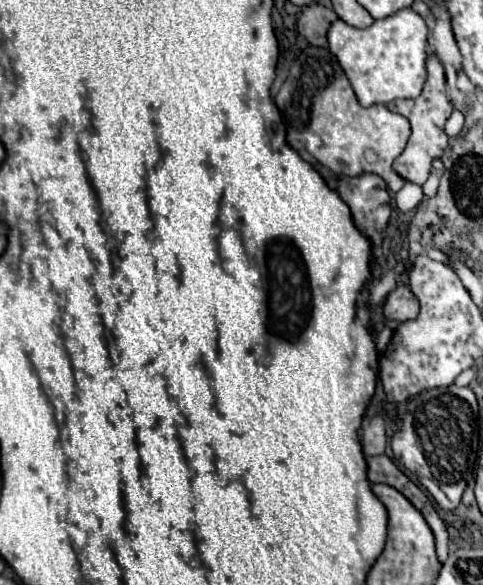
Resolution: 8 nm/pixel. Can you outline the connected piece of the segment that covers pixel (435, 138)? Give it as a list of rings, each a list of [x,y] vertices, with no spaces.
[[[435,56],[427,58],[427,72],[429,72],[429,76],[427,76],[423,94],[419,98],[413,98],[413,100],[395,100],[395,102],[387,104],[389,110],[403,114],[409,120],[409,124],[411,124],[411,138],[409,138],[407,148],[403,150],[403,154],[393,162],[393,170],[401,178],[405,178],[409,182],[415,182],[415,184],[423,184],[429,178],[431,162],[435,158],[441,158],[443,150],[447,148],[445,122],[451,116],[451,112],[453,112],[453,108],[451,108],[451,104],[447,100],[447,94],[445,94],[443,66],[441,66],[441,62]]]

